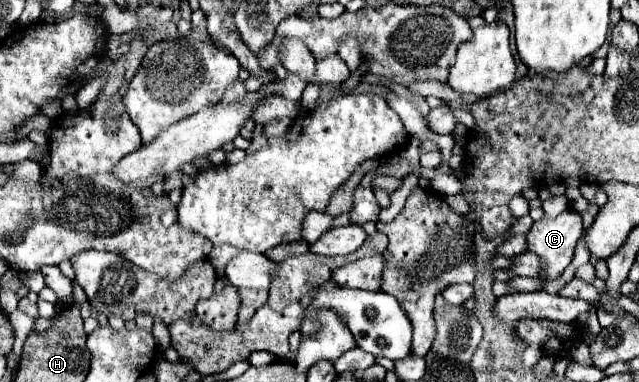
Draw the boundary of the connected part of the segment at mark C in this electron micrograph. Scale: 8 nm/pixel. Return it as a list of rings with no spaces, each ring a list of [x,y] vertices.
[[[565,209],[555,219],[543,217],[533,223],[527,233],[527,251],[539,255],[543,261],[545,277],[539,279],[543,285],[561,277],[573,259],[575,243],[581,235],[583,221],[575,209]]]

